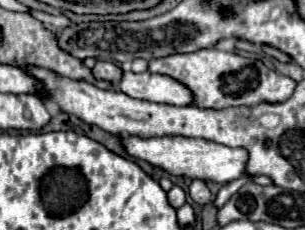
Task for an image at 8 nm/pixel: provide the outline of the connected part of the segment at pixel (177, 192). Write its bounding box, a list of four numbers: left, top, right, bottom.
[167,186,187,208]

